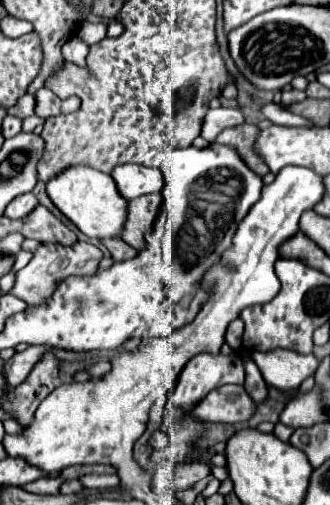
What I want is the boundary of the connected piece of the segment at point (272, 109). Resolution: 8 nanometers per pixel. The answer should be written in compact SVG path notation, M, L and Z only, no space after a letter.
M276 103L264 105L264 107L262 107L262 115L264 115L268 121L278 123L278 125L288 125L288 127L302 127L302 125L304 125L304 127L310 127L310 125L312 125L308 119L298 117L298 115L294 115L294 113L290 113L290 111L282 109L282 107L276 105Z

